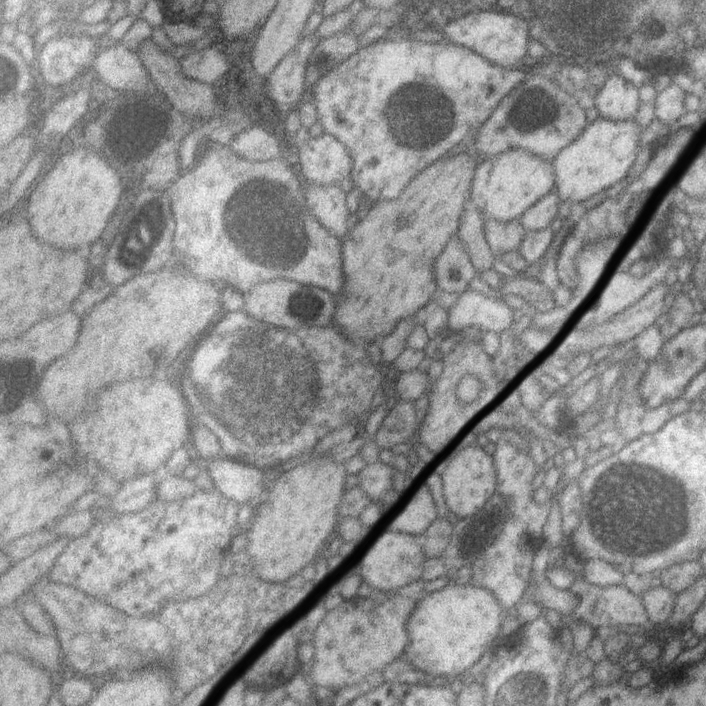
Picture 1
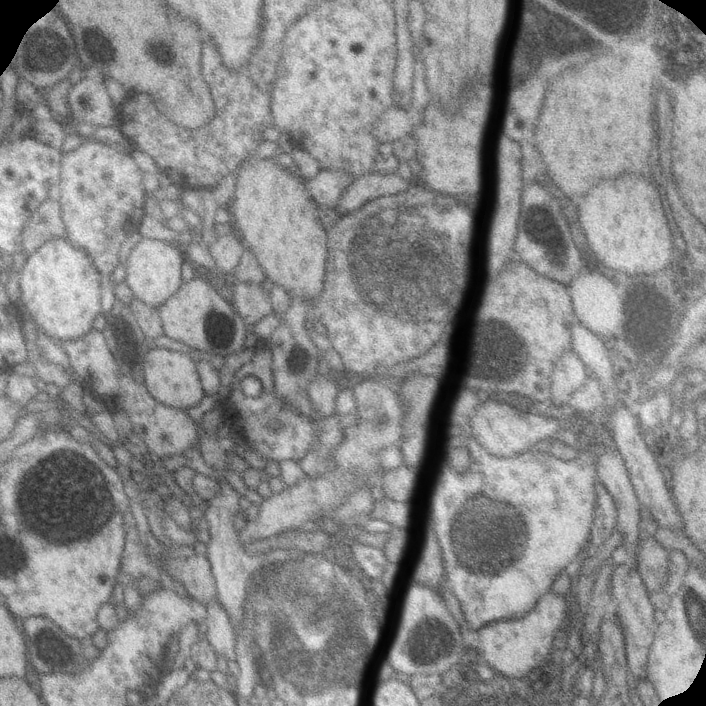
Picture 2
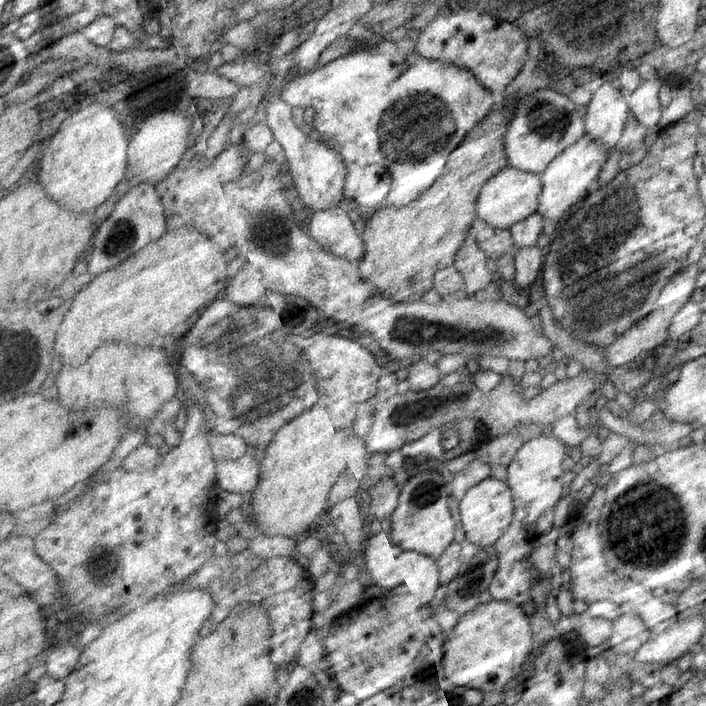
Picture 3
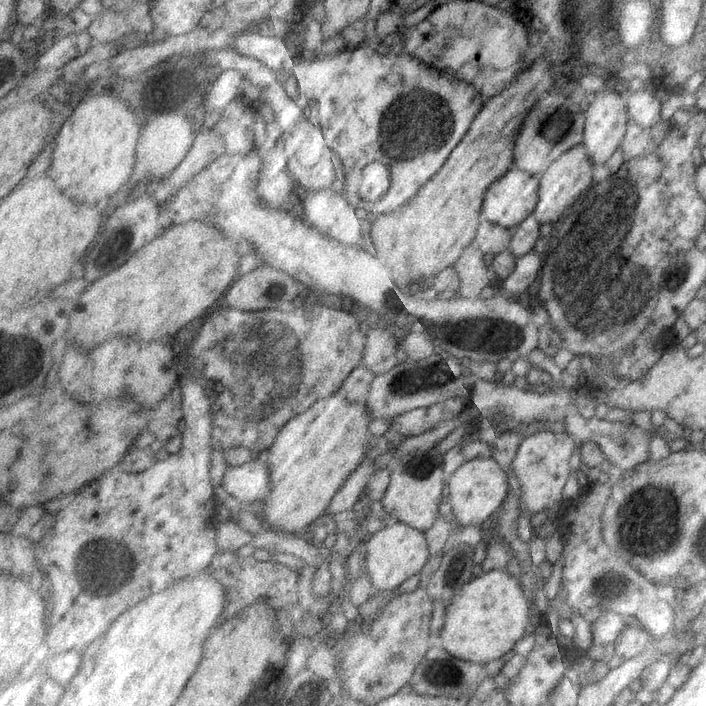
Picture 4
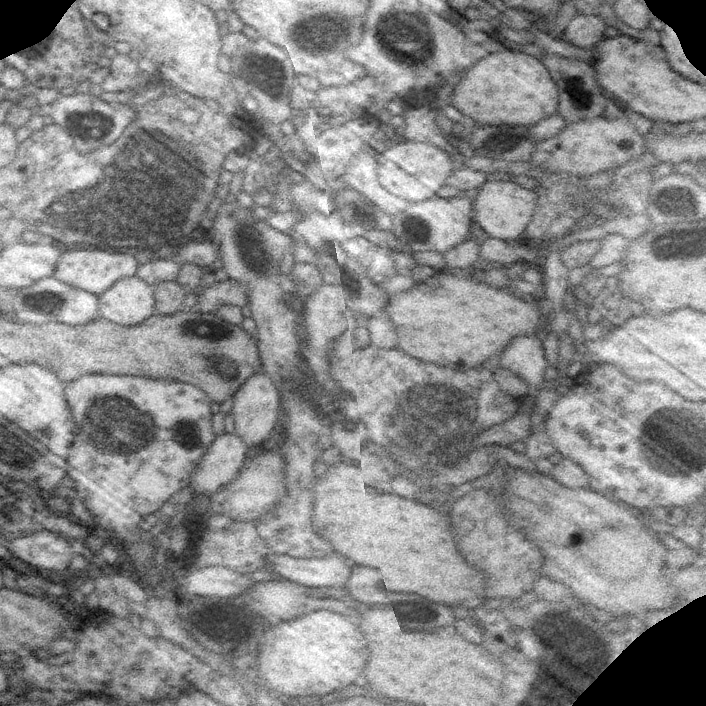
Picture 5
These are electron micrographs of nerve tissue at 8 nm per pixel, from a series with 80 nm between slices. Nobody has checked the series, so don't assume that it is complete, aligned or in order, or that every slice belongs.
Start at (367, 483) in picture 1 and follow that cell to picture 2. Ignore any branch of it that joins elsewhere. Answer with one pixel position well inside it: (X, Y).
(252, 303)

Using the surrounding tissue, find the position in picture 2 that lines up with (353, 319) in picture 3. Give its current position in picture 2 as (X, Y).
(425, 384)

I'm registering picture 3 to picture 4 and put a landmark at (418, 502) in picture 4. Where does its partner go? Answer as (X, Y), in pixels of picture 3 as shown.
(428, 528)

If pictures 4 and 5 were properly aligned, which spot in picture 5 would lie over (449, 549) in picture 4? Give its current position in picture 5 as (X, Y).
(473, 165)

